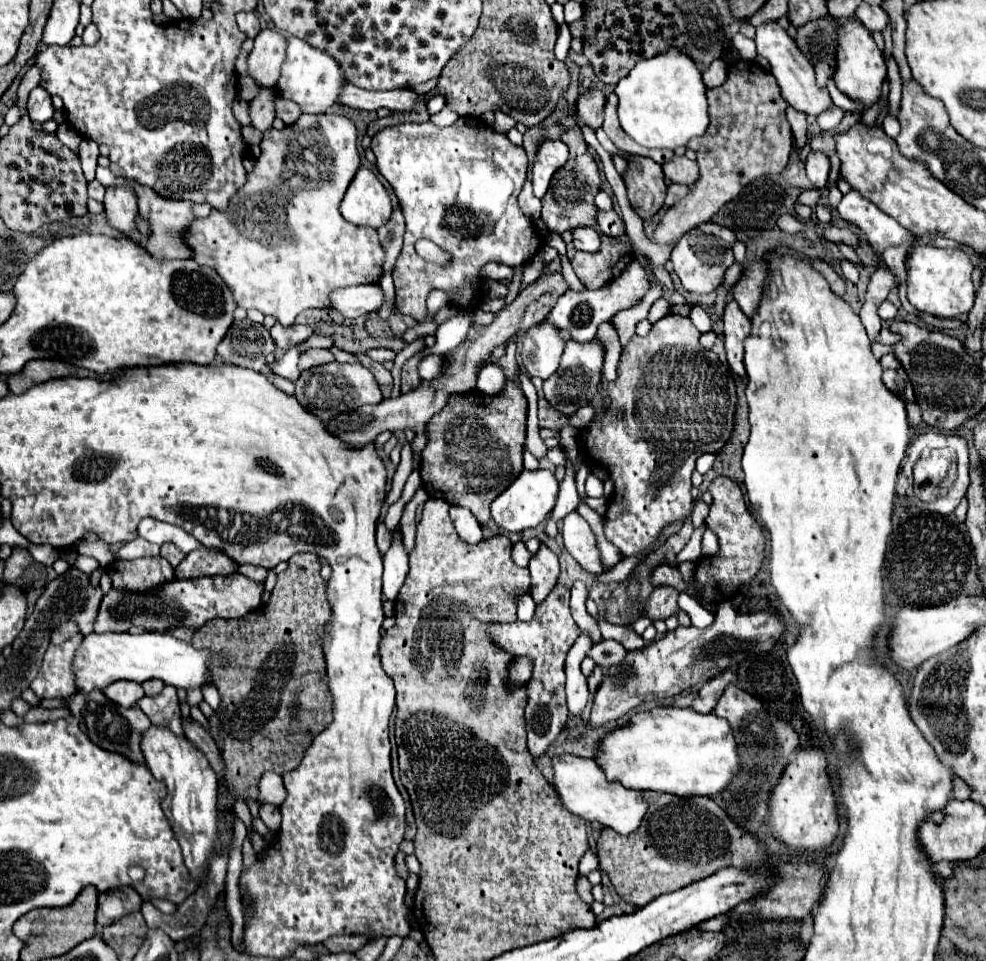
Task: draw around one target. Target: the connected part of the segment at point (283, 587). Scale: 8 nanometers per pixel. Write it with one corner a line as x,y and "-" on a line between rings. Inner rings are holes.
294,554
290,558
290,568
278,574
276,588
272,592
272,600
236,620
210,620
202,628
194,632
194,646
212,646
212,650
230,650
230,670
226,674
218,674
218,692
222,696
222,710
214,714
210,720
212,736
222,752
226,762
226,786
230,796
218,796
218,850
222,850
222,842
232,840
232,832
226,832
222,822
222,812
228,806
234,806
236,796
256,798
258,796
258,780
264,772
272,770
284,774
294,770
302,760
302,754
310,746
312,738
320,734
332,718
332,698
326,686
326,662
322,654
322,626
330,620
330,606
326,602
326,582
320,576
320,562
316,554

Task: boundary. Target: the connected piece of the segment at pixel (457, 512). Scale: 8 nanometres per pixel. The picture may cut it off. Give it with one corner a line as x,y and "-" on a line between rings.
451,506
450,518
456,528
457,534
468,544
477,544
483,538
482,527
470,510
464,507

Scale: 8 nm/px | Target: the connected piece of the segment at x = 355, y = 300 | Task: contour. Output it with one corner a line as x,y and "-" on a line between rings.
378,284
336,288
328,296
330,308
342,314
344,318
358,318
362,314
380,310
380,306
384,304
384,294

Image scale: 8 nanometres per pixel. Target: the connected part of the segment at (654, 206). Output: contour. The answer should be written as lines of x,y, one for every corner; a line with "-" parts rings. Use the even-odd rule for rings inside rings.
638,156
638,160
632,158
632,162
628,162
624,182
628,188
630,204
636,208
640,218
650,218
662,208
666,196
666,184
660,164
644,156
-
638,194
646,198
638,200

